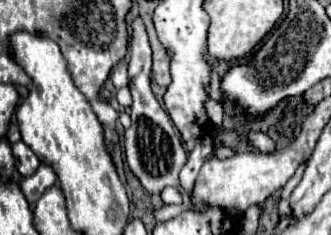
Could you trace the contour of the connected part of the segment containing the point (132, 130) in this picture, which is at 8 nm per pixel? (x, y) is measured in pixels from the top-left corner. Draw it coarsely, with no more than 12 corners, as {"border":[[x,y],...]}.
{"border":[[132,22],[130,170],[150,194],[180,190],[186,144],[150,90],[152,48]]}

